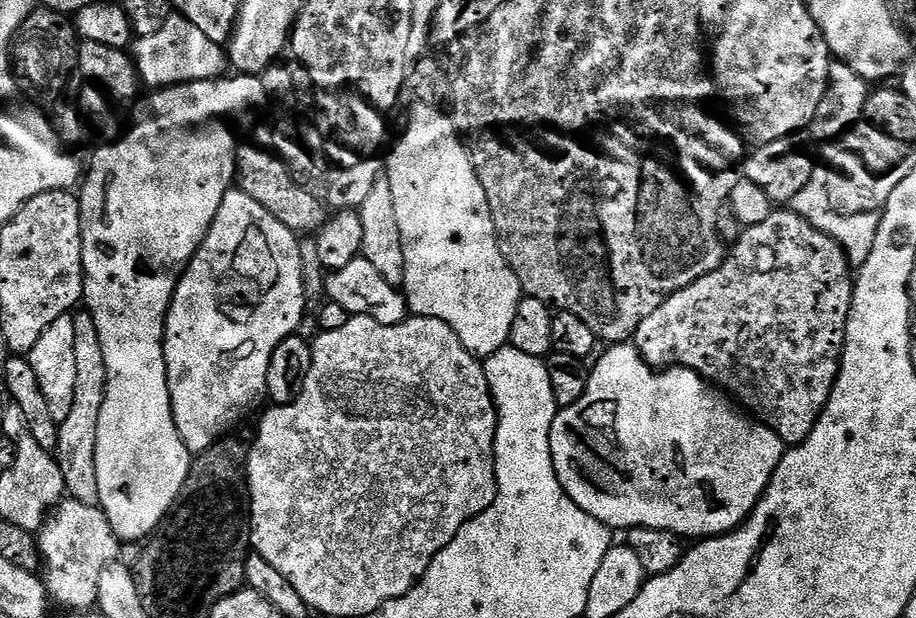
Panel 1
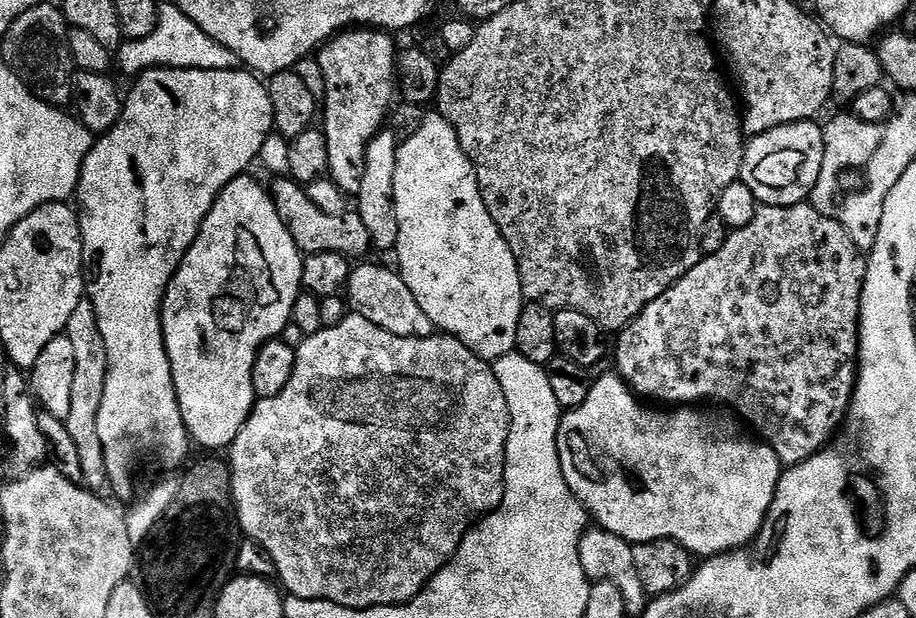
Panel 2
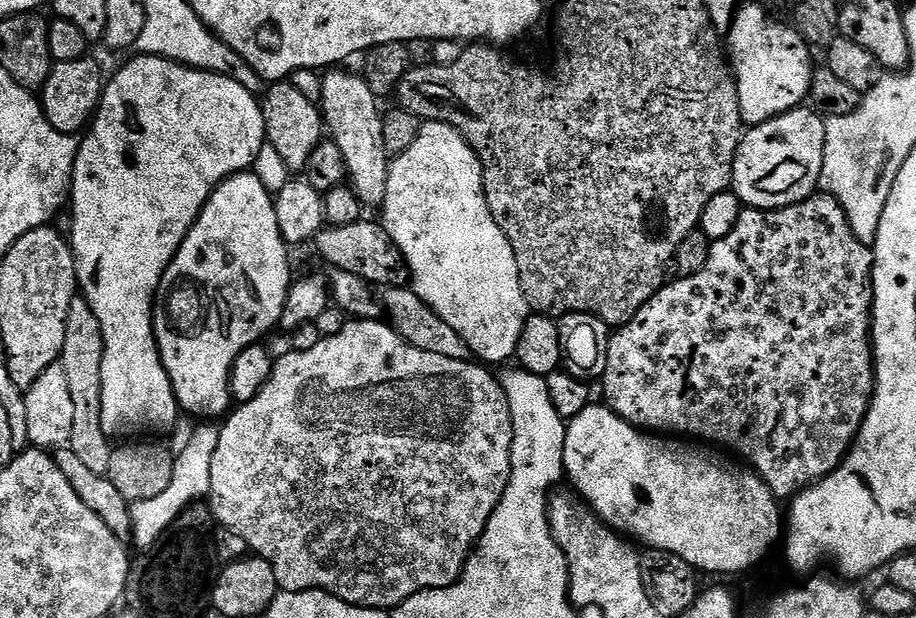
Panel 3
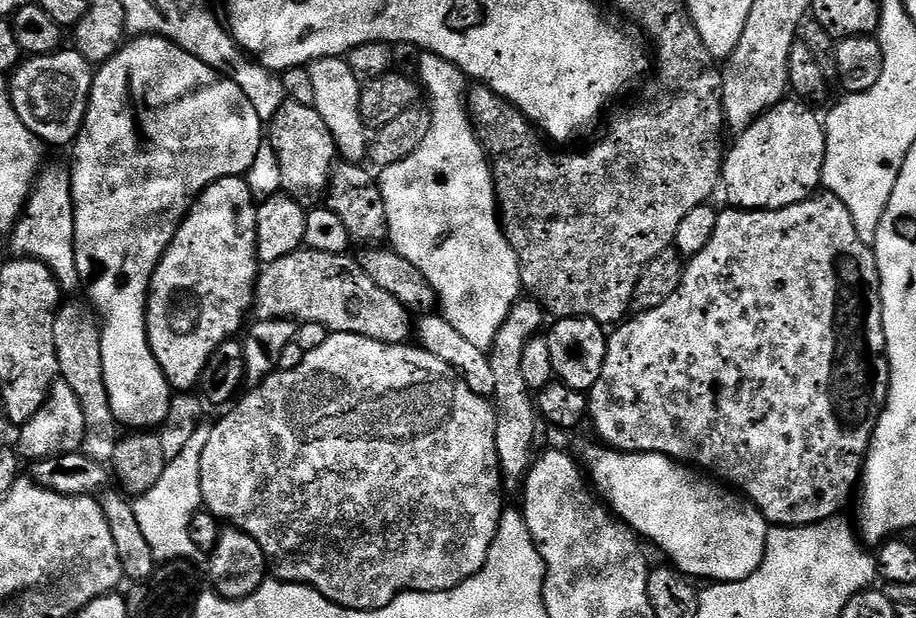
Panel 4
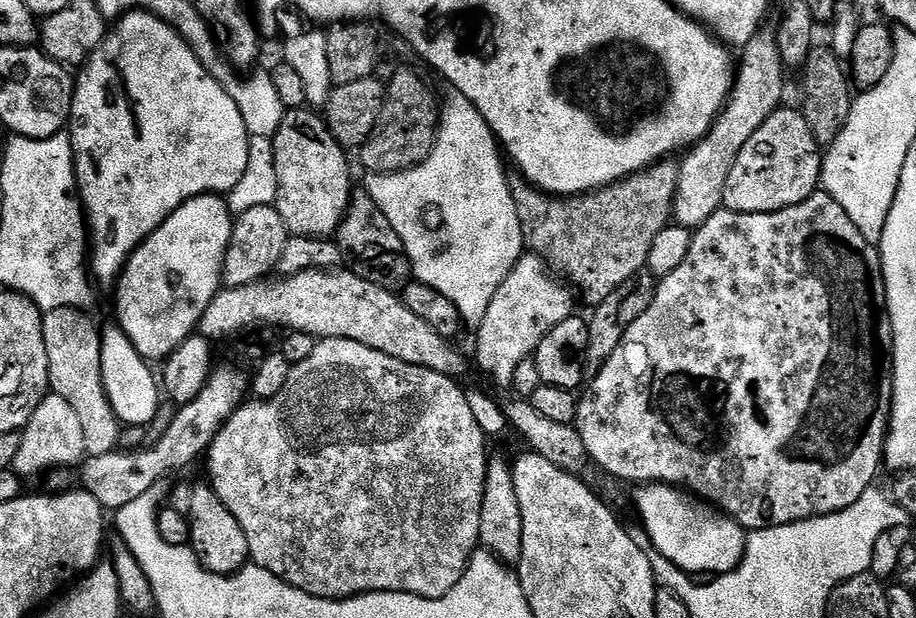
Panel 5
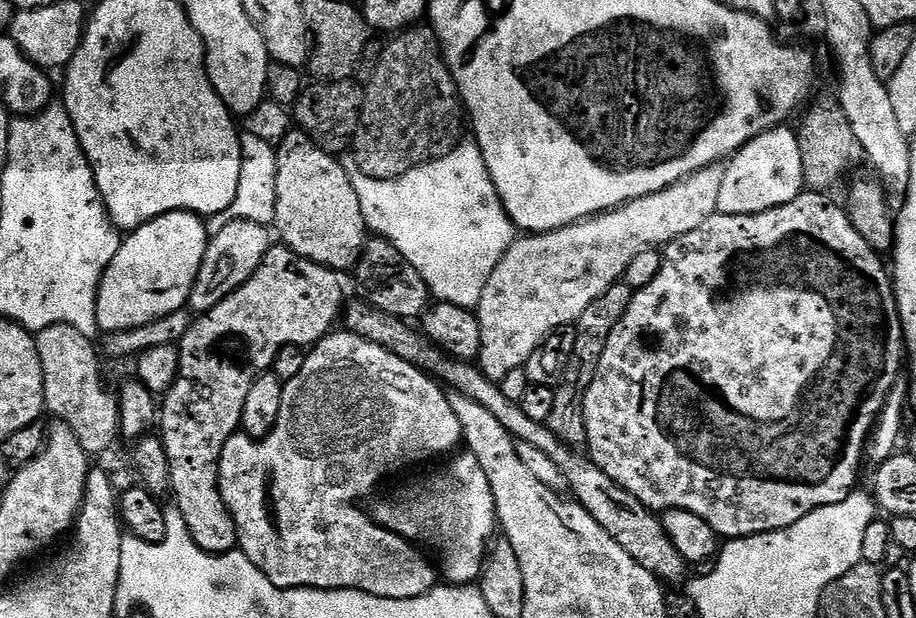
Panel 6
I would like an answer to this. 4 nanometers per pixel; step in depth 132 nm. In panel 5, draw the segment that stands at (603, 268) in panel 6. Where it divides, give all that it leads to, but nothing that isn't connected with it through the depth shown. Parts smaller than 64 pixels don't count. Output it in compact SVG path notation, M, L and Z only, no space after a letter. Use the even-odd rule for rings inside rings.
M760 30L744 45L734 68L732 93L728 102L712 123L711 130L697 144L687 149L688 157L680 165L680 177L676 187L676 201L672 203L675 223L683 228L701 228L716 212L721 211L726 190L726 178L742 154L742 146L754 138L758 126L781 107L784 96L786 69L778 54L776 37L771 31ZM531 254L521 256L510 274L506 274L502 286L498 286L498 294L494 294L486 318L475 329L475 367L477 364L498 387L511 389L518 362L529 359L542 338L546 338L558 322L566 322L566 318L573 316L572 296L574 300L573 289L553 275L542 257Z

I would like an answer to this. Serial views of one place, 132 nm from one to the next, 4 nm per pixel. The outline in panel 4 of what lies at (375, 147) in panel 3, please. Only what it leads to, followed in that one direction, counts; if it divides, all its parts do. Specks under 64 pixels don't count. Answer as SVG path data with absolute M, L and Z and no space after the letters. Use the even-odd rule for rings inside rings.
M339 56L313 60L311 64L307 65L307 69L314 86L312 107L318 110L318 114L322 114L322 122L326 122L326 126L334 138L337 153L346 160L363 161L368 155L370 129L364 123L360 113L361 77L354 74L347 59Z

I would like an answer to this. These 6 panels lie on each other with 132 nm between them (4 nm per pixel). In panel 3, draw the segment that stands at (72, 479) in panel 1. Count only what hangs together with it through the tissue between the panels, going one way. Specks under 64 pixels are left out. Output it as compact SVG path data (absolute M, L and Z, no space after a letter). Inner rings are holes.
M83 295L70 302L70 314L66 318L66 342L58 363L66 370L66 382L70 386L70 399L74 401L74 430L70 430L68 444L78 454L79 460L94 474L107 476L113 445L102 430L102 358L104 339L102 326L94 310L90 310Z

